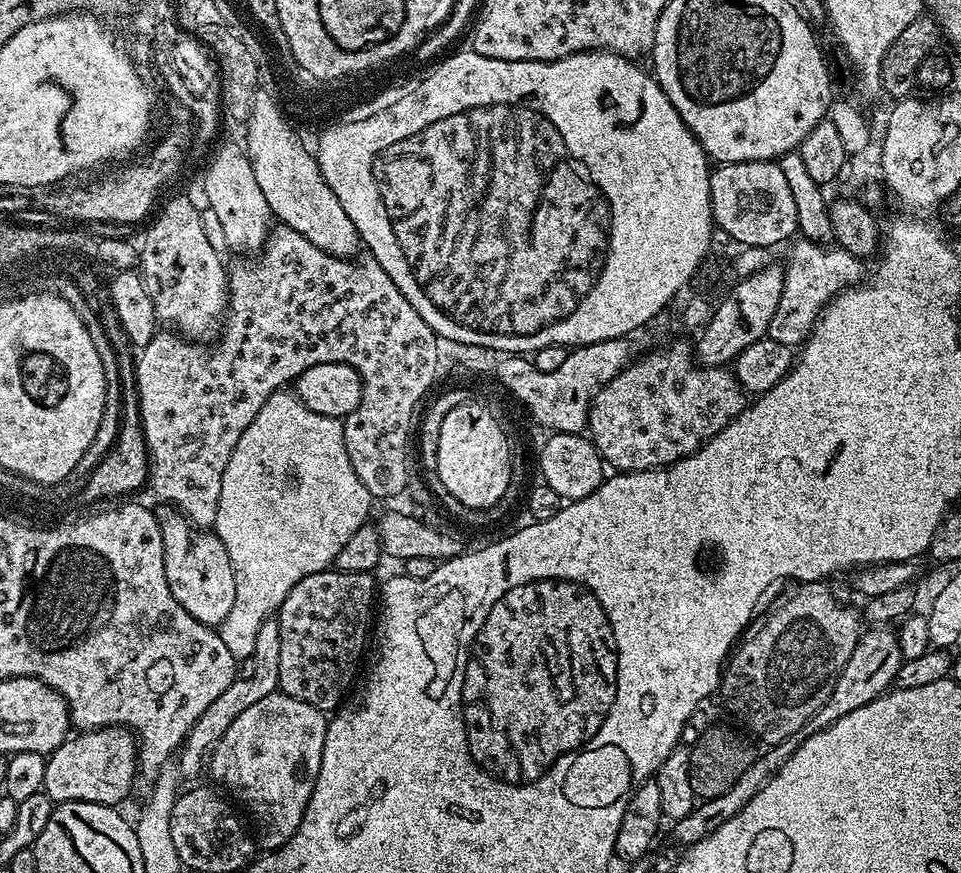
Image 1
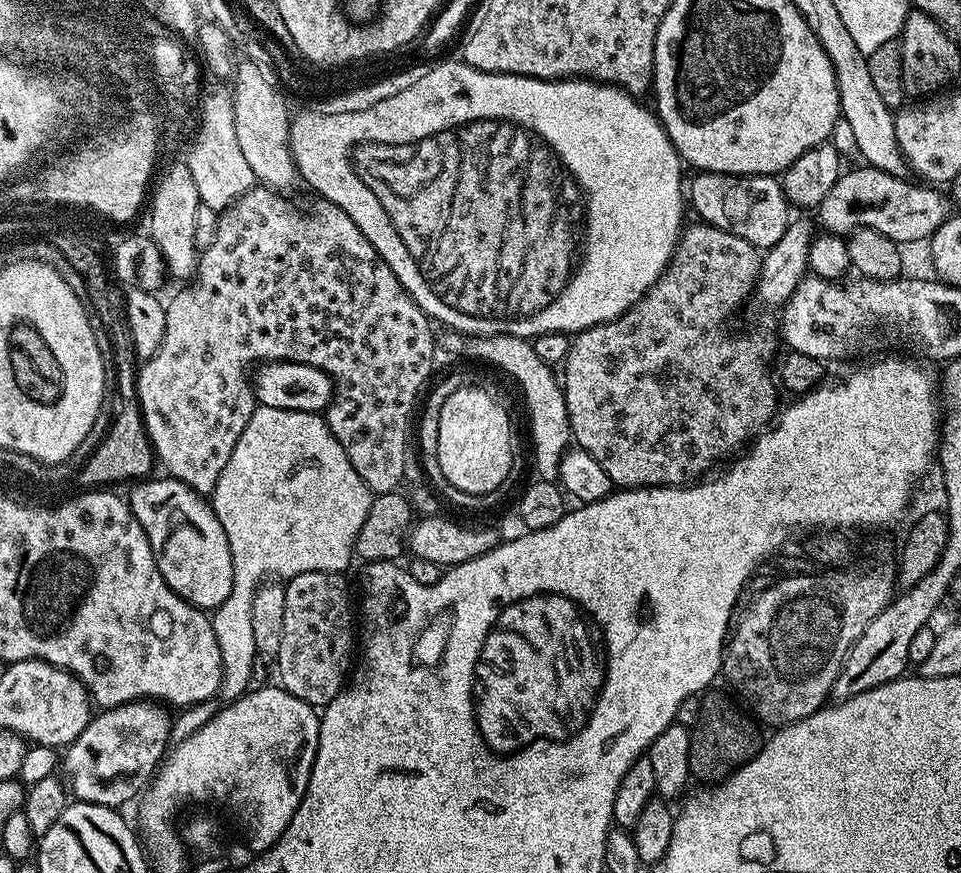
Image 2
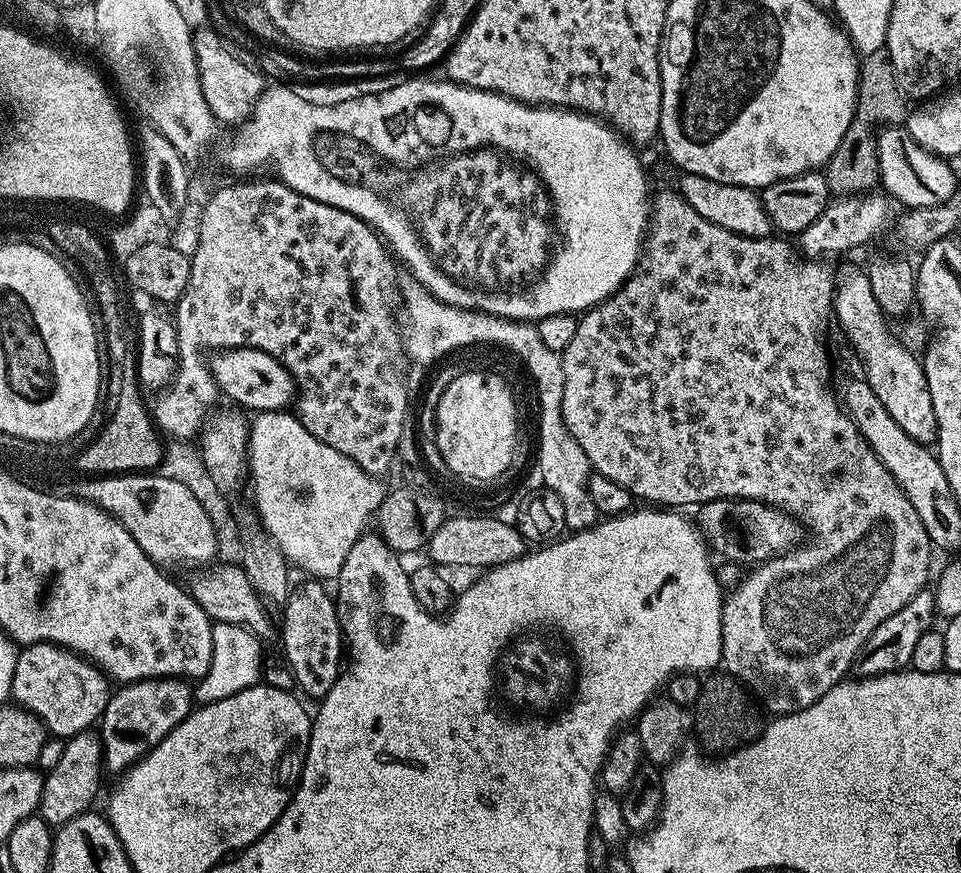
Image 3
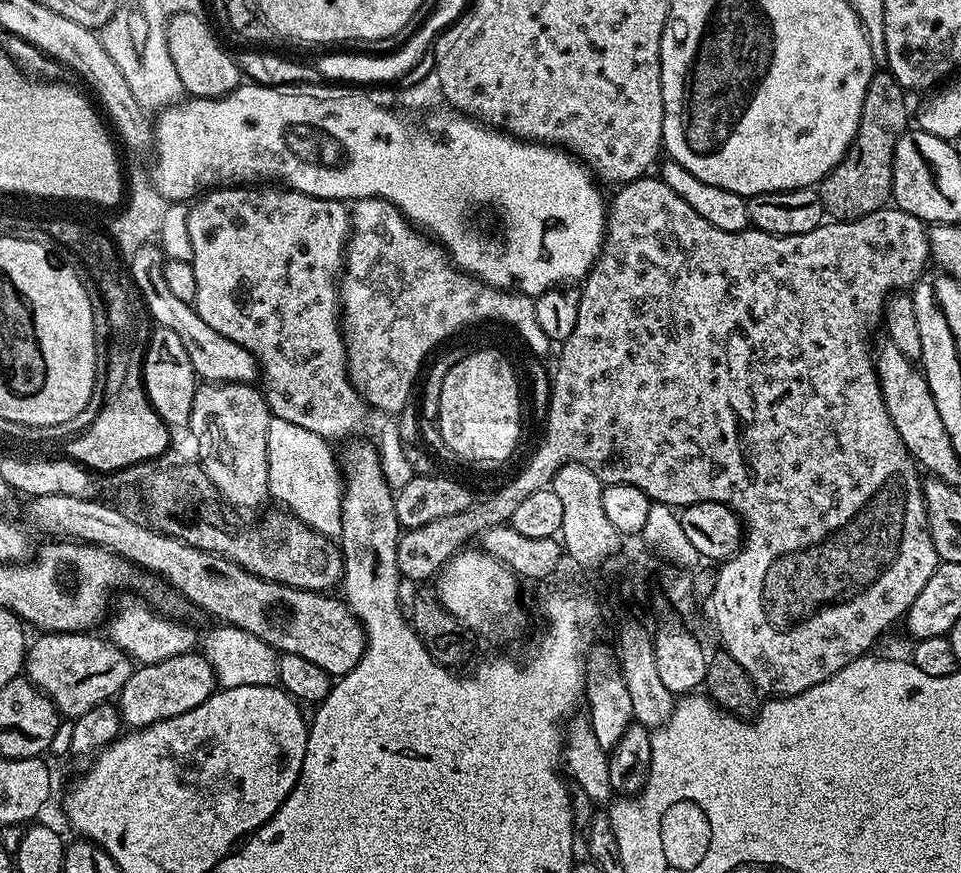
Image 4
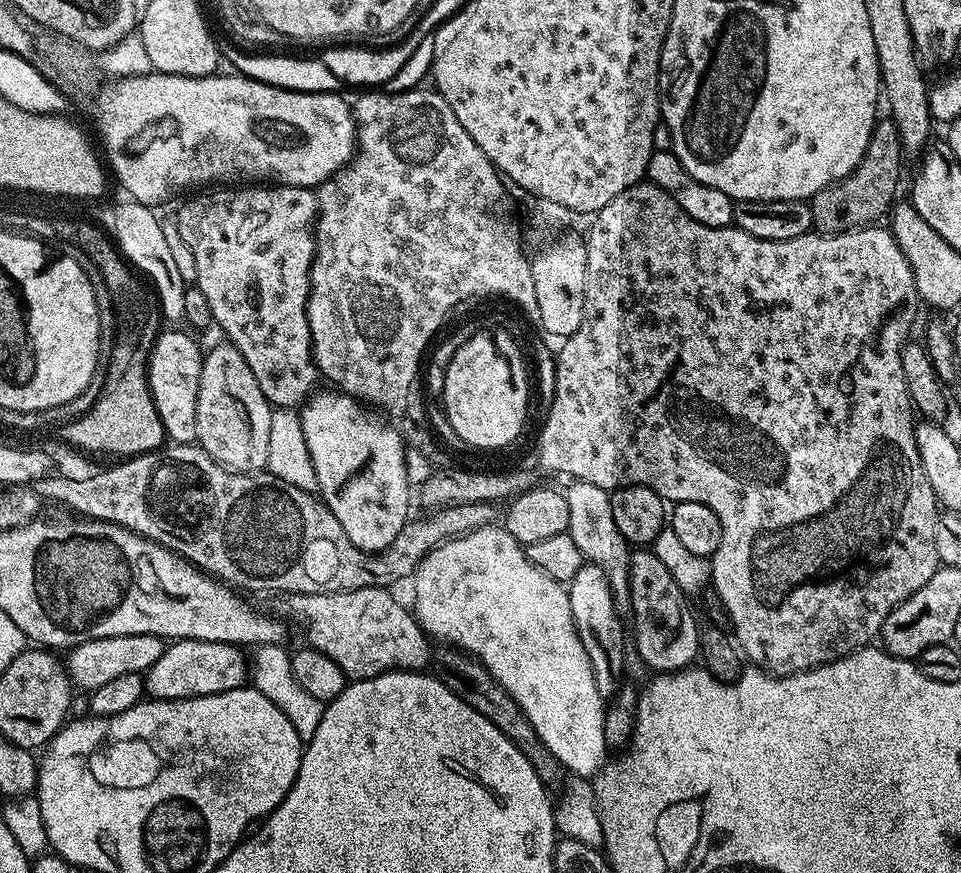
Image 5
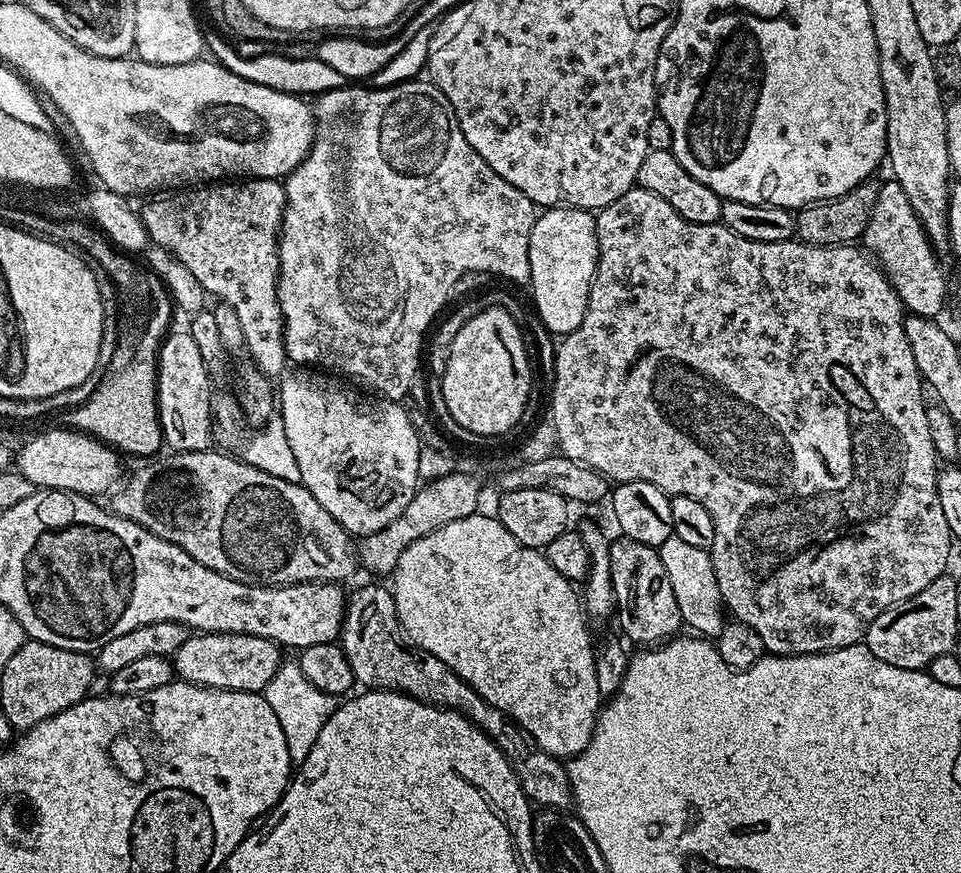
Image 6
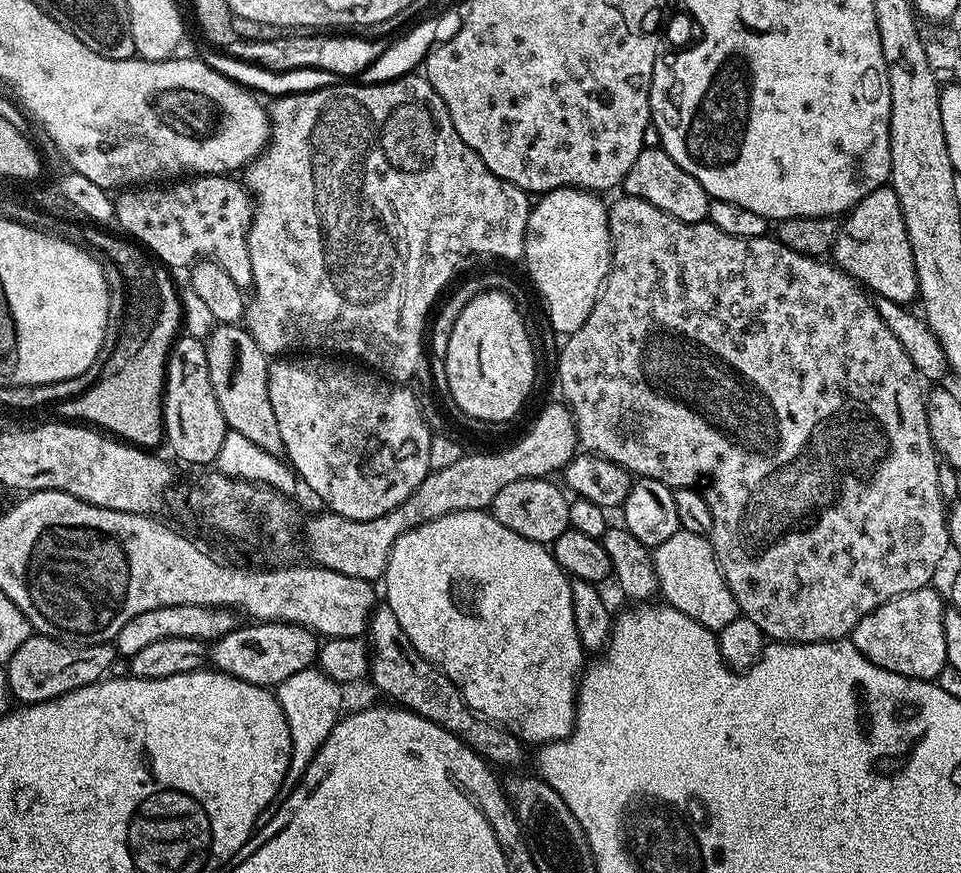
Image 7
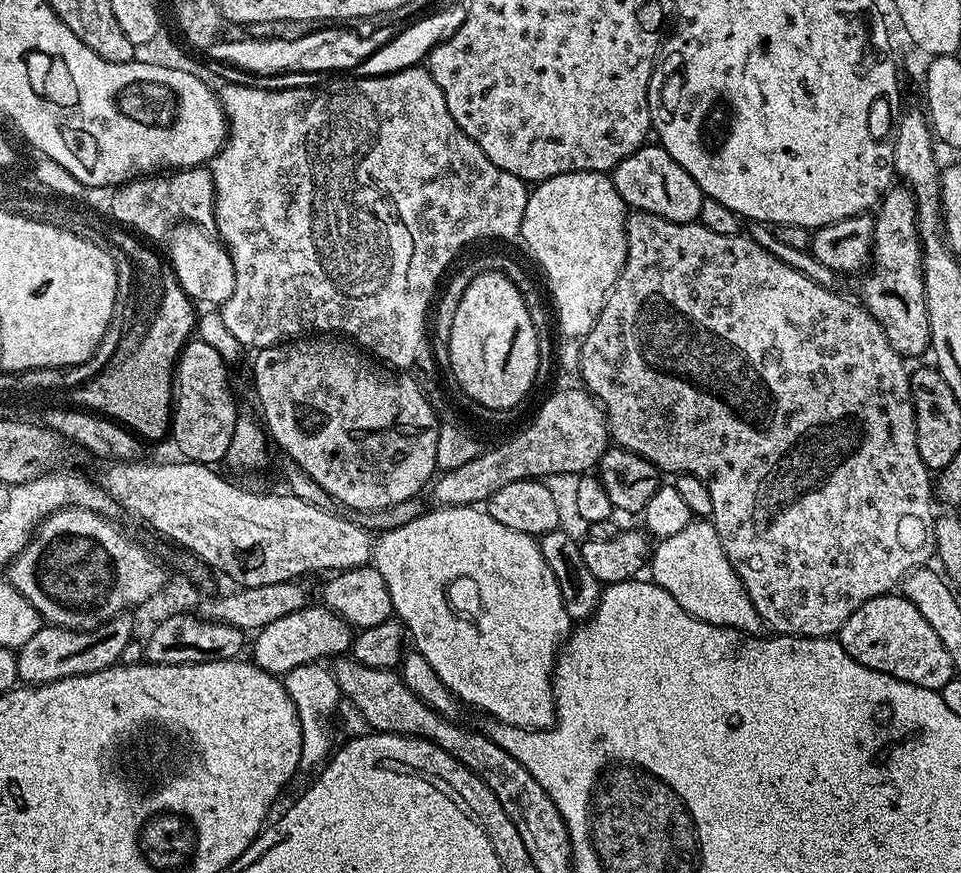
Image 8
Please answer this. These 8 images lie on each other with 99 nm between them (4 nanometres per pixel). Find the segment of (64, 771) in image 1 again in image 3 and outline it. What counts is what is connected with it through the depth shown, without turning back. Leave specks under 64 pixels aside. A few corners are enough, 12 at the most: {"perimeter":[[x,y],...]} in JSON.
{"perimeter":[[183,678],[109,695],[103,767],[123,774],[186,719]]}

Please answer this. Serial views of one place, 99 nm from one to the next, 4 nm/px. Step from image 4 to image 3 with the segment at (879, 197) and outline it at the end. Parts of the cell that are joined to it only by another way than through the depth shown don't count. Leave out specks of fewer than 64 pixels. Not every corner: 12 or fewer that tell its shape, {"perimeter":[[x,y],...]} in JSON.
{"perimeter":[[887,47],[860,60],[856,117],[826,165],[833,197],[880,184],[875,126],[909,101]]}

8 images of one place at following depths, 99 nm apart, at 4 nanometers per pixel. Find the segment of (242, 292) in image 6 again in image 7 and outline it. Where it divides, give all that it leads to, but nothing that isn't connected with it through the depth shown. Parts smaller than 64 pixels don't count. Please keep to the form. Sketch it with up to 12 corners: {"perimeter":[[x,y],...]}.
{"perimeter":[[228,174],[133,186],[115,223],[169,269],[251,285],[254,200]]}

